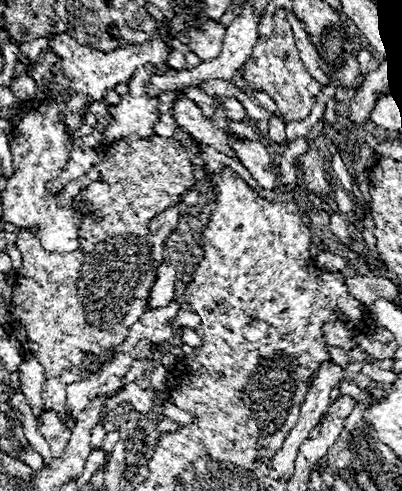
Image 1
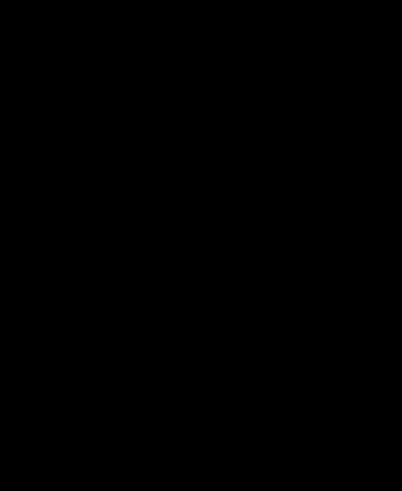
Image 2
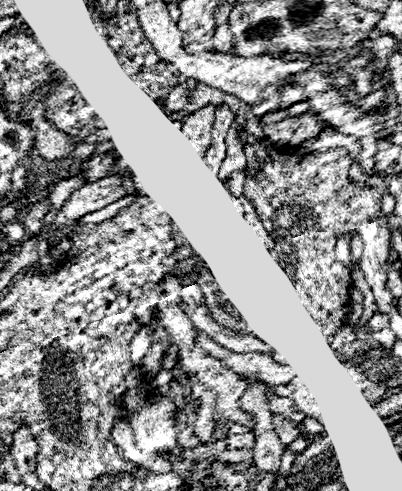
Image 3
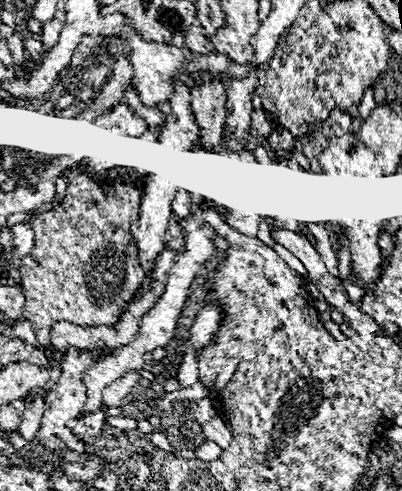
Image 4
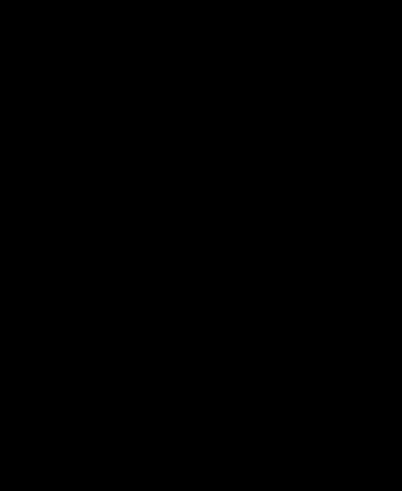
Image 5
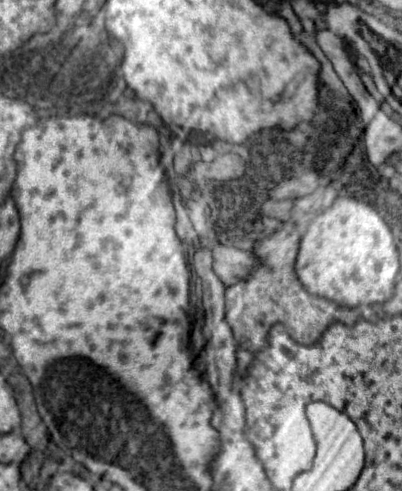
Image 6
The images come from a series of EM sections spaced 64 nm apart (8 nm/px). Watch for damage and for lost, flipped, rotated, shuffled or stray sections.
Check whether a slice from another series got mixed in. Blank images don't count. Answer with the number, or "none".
6

